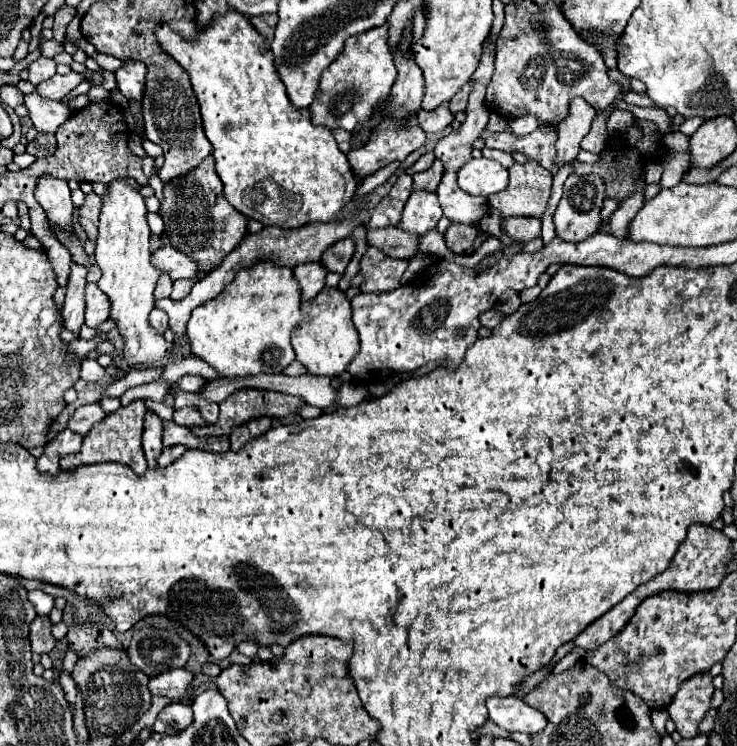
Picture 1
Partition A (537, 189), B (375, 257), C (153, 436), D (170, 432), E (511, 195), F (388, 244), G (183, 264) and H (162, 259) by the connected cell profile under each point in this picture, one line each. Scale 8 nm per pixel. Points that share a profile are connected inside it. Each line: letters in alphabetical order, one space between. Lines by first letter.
A E
B
C
D
F
G H

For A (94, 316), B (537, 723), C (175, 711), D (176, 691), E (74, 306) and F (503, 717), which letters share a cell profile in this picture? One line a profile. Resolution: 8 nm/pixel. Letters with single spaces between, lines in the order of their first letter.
A
B F
C
D
E

